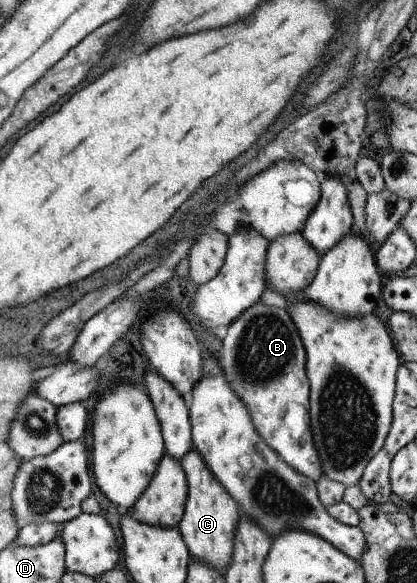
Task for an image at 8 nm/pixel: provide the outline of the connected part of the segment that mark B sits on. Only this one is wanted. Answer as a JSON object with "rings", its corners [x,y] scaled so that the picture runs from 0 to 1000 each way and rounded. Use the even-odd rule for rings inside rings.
{"rings":[[[631,518],[583,533],[530,573],[535,607],[530,633],[554,654],[554,664],[583,684],[624,748],[707,808],[760,825],[777,816],[772,787],[753,760],[751,734],[741,729],[741,655],[734,643],[734,595],[705,547],[674,527],[640,525]]]}

